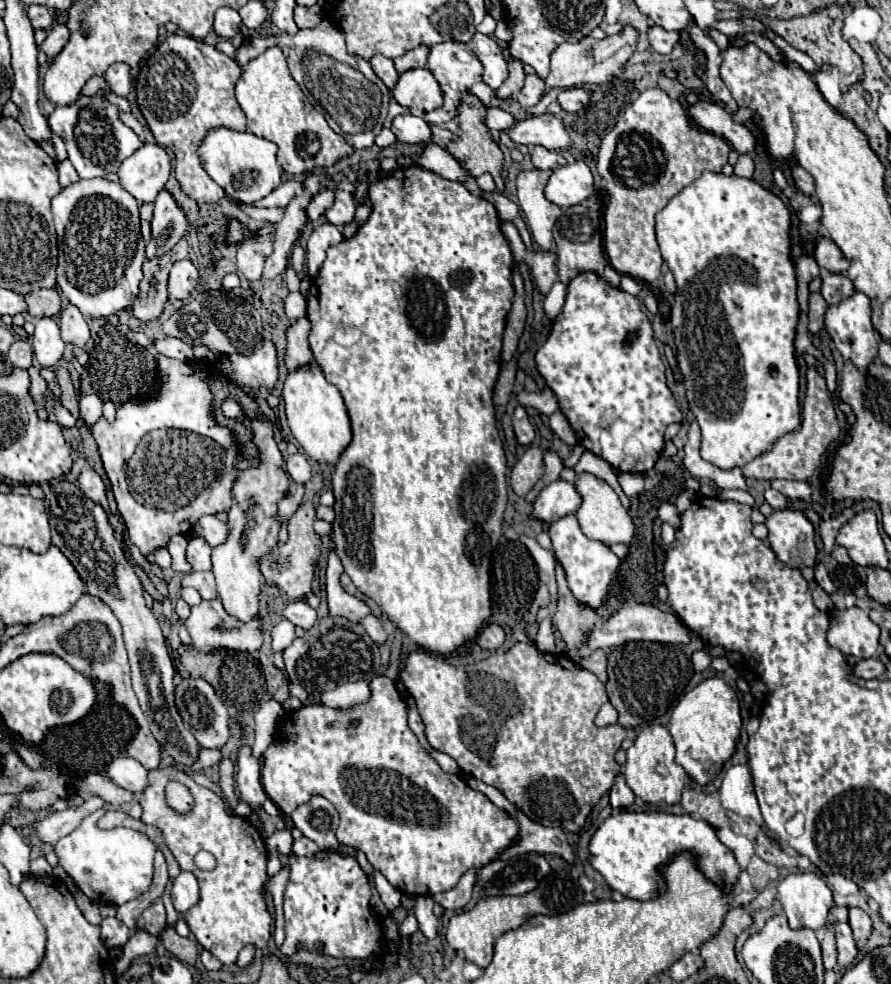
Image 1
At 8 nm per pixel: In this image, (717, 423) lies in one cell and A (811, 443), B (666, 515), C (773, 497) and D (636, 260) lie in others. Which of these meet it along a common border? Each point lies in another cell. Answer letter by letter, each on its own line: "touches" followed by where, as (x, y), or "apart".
A: touches (776, 439)
B: apart
C: apart
D: touches (666, 205)

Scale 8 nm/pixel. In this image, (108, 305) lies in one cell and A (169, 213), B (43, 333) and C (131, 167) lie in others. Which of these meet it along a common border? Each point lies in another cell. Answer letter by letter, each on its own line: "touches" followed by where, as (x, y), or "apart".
A: touches (145, 251)
B: apart
C: touches (127, 192)

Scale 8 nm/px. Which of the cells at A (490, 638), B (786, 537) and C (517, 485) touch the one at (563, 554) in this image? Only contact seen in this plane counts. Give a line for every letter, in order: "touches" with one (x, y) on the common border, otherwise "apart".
A: apart
B: apart
C: apart

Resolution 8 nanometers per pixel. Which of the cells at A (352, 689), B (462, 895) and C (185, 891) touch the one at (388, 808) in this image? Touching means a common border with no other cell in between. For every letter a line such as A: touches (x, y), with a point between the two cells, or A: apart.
A: touches (353, 704)
B: touches (458, 879)
C: apart

